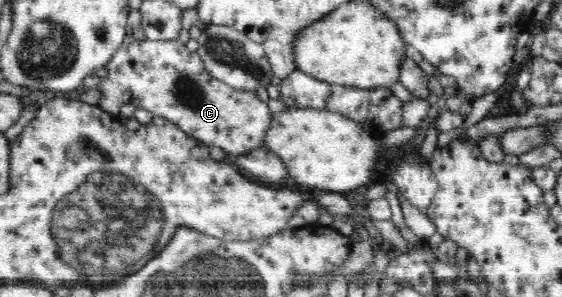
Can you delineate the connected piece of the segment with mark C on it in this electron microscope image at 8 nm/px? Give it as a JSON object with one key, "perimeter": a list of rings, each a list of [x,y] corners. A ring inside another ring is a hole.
{"perimeter":[[[134,40],[129,46],[122,45],[114,58],[106,64],[108,76],[102,78],[99,108],[108,115],[116,117],[121,107],[126,104],[150,112],[153,117],[161,117],[174,123],[186,134],[207,145],[218,146],[226,154],[245,155],[252,149],[262,147],[264,135],[274,114],[268,104],[260,100],[254,91],[245,91],[230,87],[228,84],[213,78],[204,67],[197,53],[190,52],[185,44],[176,40]]]}

